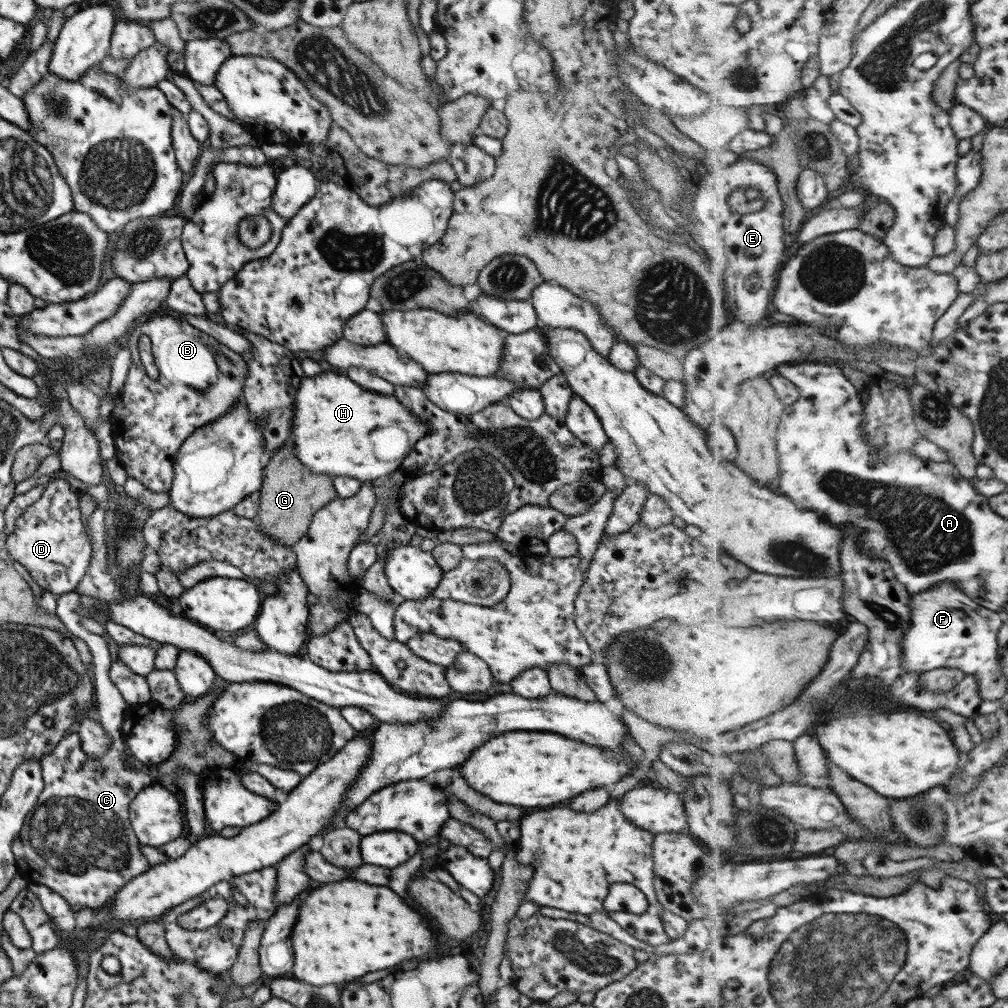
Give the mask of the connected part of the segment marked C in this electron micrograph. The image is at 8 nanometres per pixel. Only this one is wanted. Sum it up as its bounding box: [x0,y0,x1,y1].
[11,595,152,913]

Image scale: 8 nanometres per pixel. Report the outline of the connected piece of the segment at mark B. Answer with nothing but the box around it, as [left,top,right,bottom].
[110,316,245,492]

